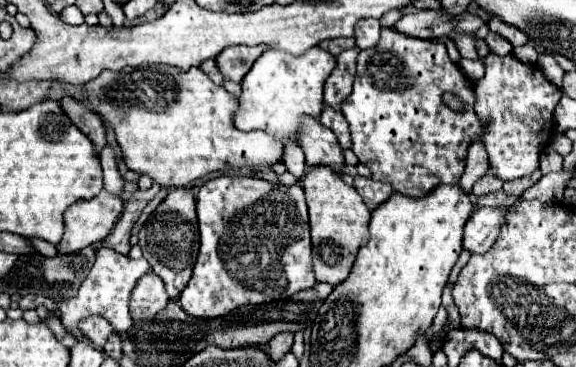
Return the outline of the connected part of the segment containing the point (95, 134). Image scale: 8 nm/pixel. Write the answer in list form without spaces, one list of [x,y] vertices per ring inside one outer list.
[[[65,97],[61,107],[67,113],[67,117],[71,119],[71,123],[91,139],[91,143],[95,147],[95,155],[99,155],[101,149],[105,147],[105,127],[101,123],[101,119],[93,111],[89,111],[83,103],[79,103],[71,97]]]

